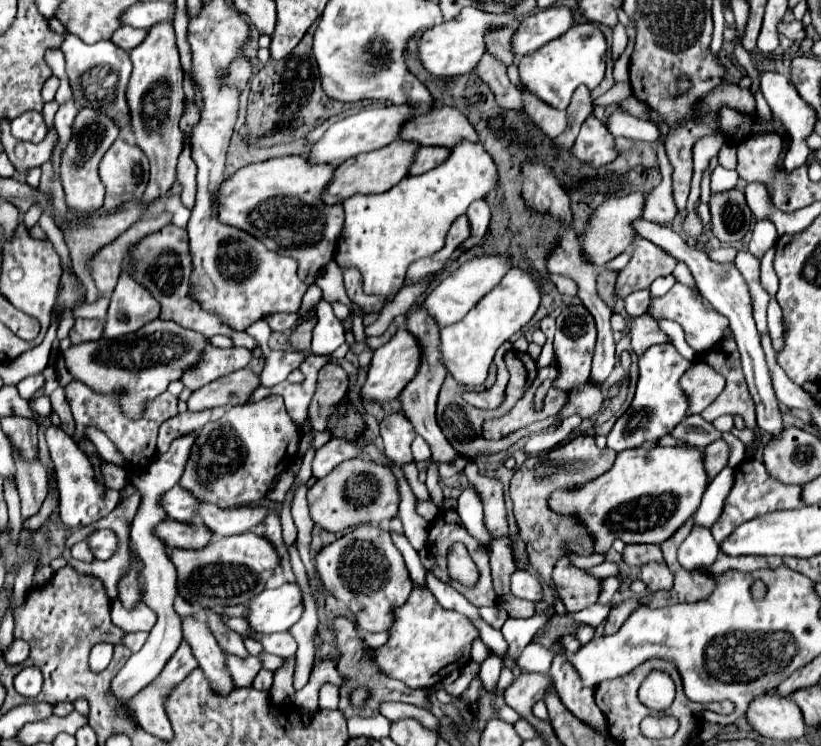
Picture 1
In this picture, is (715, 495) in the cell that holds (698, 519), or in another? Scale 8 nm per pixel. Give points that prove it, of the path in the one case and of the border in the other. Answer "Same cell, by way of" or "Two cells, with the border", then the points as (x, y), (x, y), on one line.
Same cell, by way of (709, 508)

